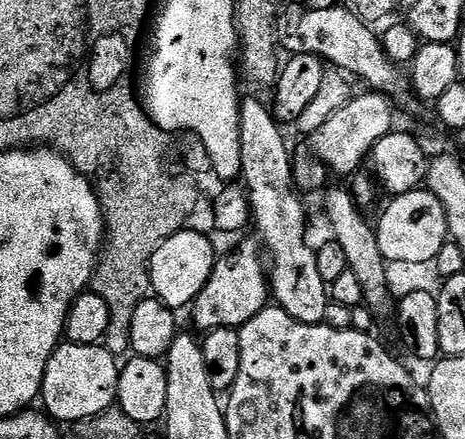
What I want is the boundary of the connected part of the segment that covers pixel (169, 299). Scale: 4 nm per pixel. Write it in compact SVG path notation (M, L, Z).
M193 229L180 230L179 233L163 240L163 244L155 248L155 256L151 256L149 265L149 285L152 293L175 312L181 312L184 306L185 309L192 307L199 292L203 292L219 257L218 251L213 251L212 240Z

